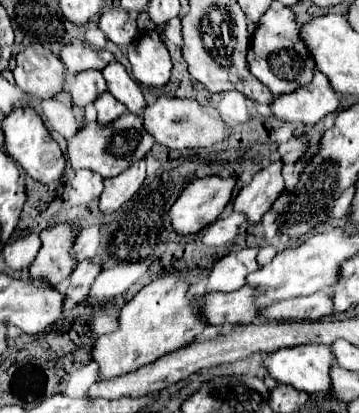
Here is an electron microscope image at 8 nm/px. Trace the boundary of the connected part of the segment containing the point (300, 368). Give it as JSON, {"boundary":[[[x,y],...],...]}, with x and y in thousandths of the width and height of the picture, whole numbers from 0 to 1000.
{"boundary":[[[833,835],[744,860],[738,889],[772,927],[805,927],[855,952],[905,952],[922,942],[916,893],[928,874],[916,835]]]}

